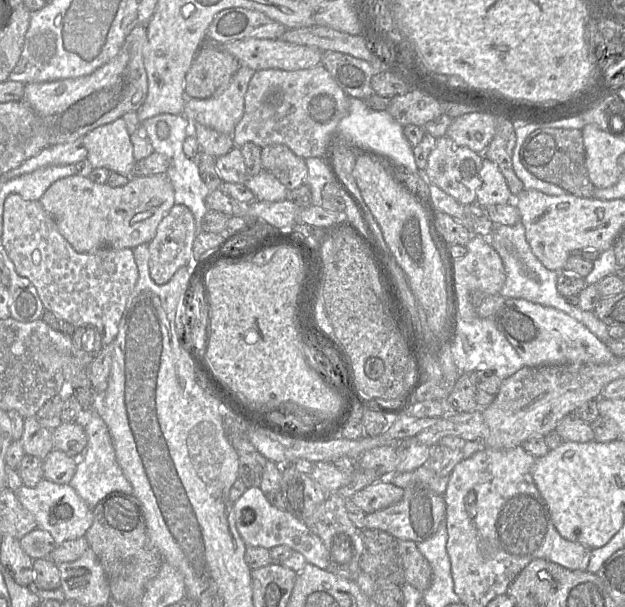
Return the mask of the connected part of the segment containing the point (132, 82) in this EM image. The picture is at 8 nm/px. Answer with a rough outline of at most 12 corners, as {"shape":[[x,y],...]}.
{"shape":[[147,26],[93,73],[25,84],[48,145],[137,111]]}

